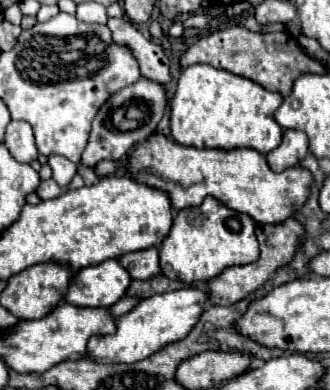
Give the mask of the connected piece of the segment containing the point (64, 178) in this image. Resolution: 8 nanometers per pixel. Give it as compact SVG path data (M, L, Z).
M51 155L49 157L49 165L53 169L53 177L59 183L59 187L61 189L67 189L67 185L73 179L73 175L77 173L77 165L71 163L69 159L63 159L61 155Z

